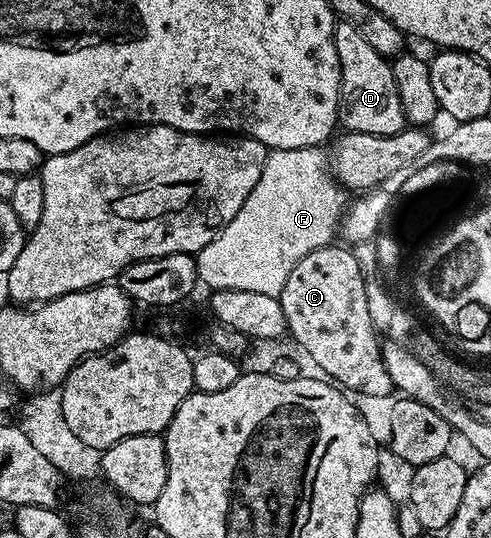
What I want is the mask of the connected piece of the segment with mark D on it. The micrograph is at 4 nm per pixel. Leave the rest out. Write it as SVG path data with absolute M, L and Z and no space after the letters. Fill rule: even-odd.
M343 19L337 20L336 23L334 47L338 51L338 59L340 60L339 124L345 125L343 128L349 133L365 133L366 135L382 135L383 137L394 135L405 129L402 99L398 99L398 83L394 79L391 60L378 55L378 51L374 51L374 47L370 47L370 43L366 43L366 39L362 39L362 31L358 31L358 27L354 27Z

